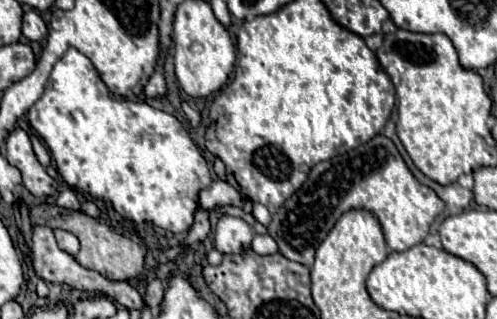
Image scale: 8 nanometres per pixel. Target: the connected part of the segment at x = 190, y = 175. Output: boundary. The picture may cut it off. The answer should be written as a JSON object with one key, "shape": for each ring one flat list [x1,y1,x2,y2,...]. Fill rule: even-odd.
{"shape":[[69,49,63,59,55,65,55,69,51,71,51,81,47,83,45,87,45,93,43,97,29,109,29,123,31,127,41,135,41,139,45,141,45,145,49,147,51,151,51,157,55,159,55,165,57,165,57,171,61,173,61,177,71,185,75,187,77,191,81,193,87,193,91,197,101,197,101,199,109,199,113,203,113,209,133,221,133,223,153,223,157,227,163,227,165,231,171,231,171,233,183,233,187,229,191,229,193,225,193,217,195,217,195,211,199,209,199,191,209,187,211,185,211,173,209,173,209,167,207,167,207,161,203,159,199,147,195,145,195,141,191,139,191,135,187,133,187,129,177,121,177,117,165,113,165,111,159,111,159,109,153,109,151,105,147,103,133,103,133,101,121,101,121,99,113,99,109,95,109,89,105,87,105,83,99,79,93,63,83,55,79,53,77,49]]}

